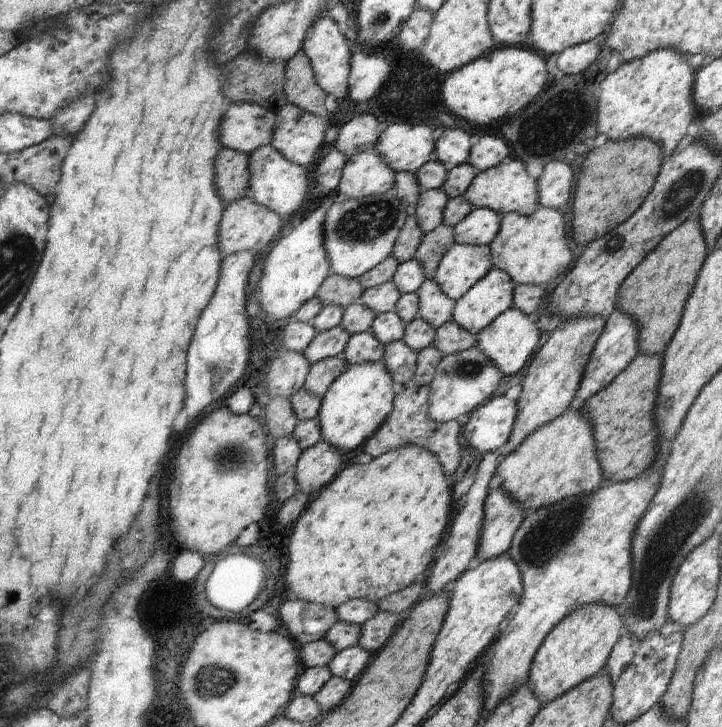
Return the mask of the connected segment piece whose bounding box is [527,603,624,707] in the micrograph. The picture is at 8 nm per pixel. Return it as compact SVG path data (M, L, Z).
M592 603L565 616L547 635L534 655L527 685L543 707L596 676L621 637L623 620L616 607Z

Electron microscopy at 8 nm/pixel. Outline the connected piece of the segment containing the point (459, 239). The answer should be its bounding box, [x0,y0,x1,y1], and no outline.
[454,208,503,245]

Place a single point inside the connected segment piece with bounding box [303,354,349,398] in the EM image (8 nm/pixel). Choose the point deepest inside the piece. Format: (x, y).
(322, 374)

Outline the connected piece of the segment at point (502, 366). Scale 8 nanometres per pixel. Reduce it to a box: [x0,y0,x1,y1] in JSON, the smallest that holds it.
[475,307,540,375]

